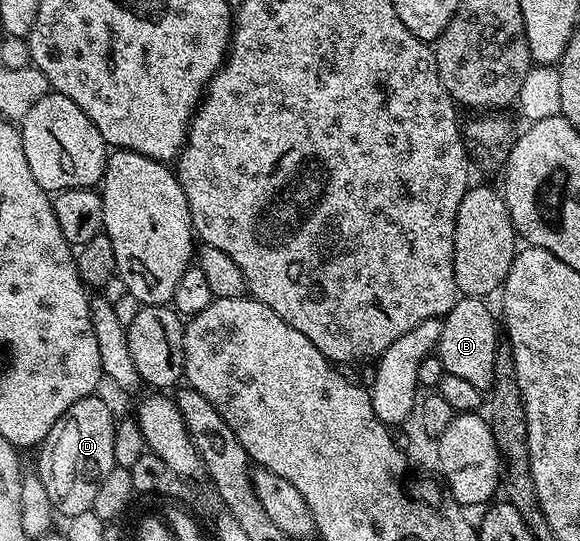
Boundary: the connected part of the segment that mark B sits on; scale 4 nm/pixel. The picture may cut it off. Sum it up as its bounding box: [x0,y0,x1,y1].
[438,297,498,392]

